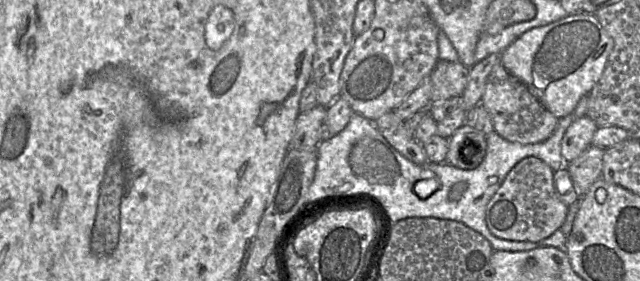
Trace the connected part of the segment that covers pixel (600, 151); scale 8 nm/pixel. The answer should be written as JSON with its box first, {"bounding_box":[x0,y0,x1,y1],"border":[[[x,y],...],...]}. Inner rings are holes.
{"bounding_box":[565,145,605,197],"border":[[[590,145],[576,159],[565,164],[580,191],[580,197],[602,176],[604,152],[605,149]]]}

